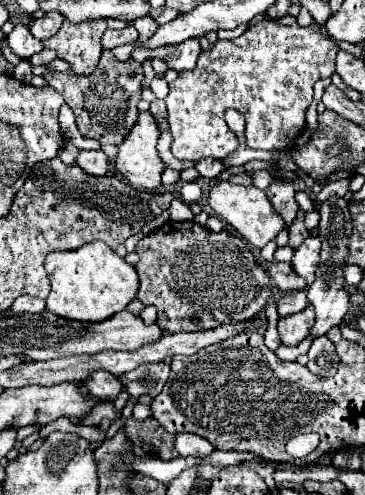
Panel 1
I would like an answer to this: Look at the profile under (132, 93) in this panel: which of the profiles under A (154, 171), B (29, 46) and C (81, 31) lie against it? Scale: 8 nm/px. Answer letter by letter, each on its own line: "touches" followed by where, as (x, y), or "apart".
A: touches (129, 129)
B: apart
C: touches (93, 71)

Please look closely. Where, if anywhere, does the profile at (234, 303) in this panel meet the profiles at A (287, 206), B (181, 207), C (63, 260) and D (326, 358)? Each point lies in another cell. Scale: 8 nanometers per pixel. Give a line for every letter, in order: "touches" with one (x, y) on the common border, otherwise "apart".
A: apart
B: touches (181, 221)
C: touches (138, 280)
D: apart

